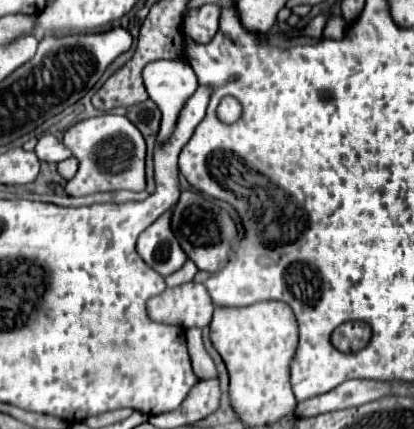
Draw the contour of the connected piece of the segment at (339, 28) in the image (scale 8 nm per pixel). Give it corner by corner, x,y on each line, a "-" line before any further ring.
330,17
323,31
324,38
340,40
344,37
347,23
342,17

